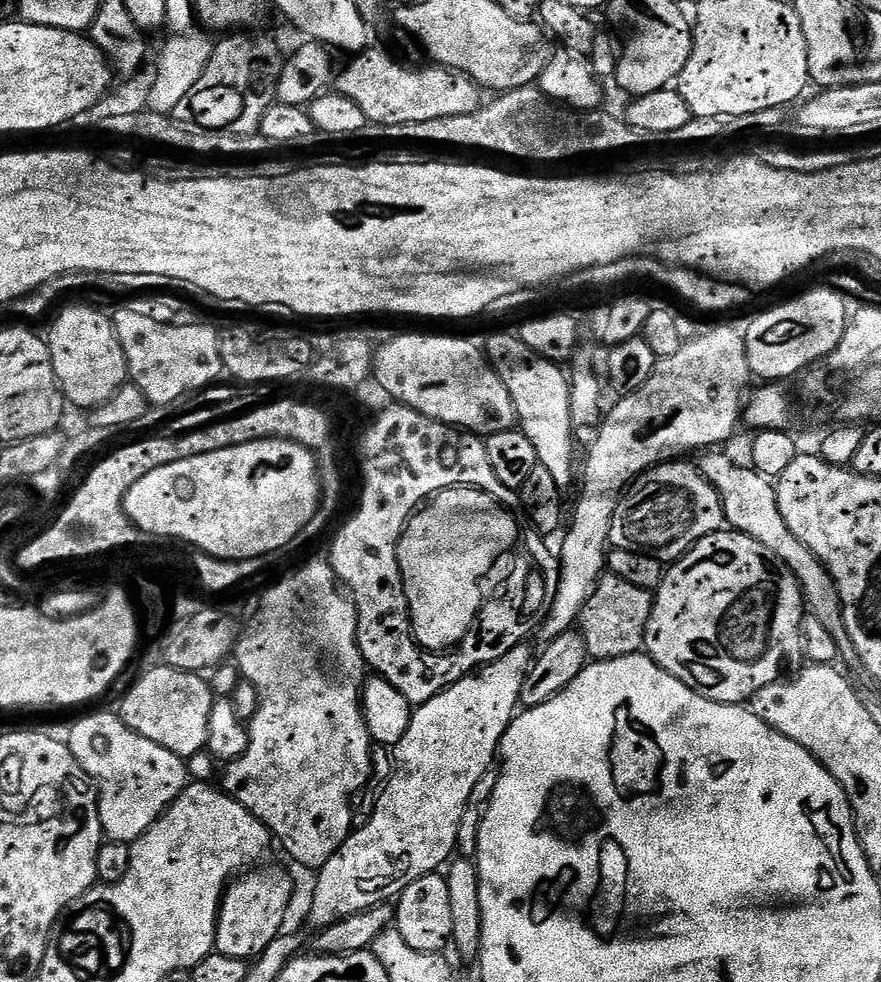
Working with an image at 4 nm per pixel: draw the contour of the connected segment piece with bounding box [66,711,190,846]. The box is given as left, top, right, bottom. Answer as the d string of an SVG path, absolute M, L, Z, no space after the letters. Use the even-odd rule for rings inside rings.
M115 711L92 712L82 717L69 730L66 743L82 766L84 775L98 789L100 821L108 840L117 840L129 846L135 844L137 838L154 826L156 819L180 797L190 783L185 757L166 750L166 746L158 746L158 742L150 742L150 738L142 738L142 734L130 730L130 726L126 726L126 722Z

